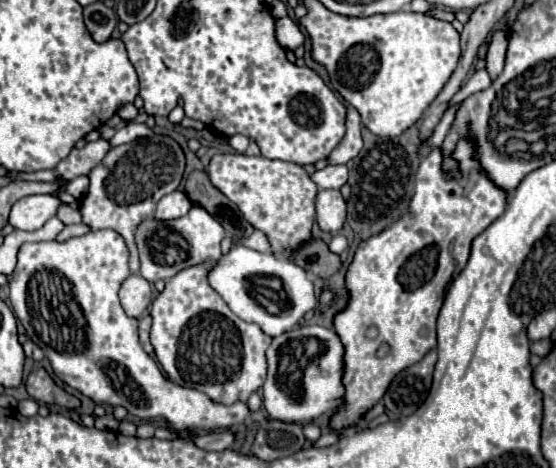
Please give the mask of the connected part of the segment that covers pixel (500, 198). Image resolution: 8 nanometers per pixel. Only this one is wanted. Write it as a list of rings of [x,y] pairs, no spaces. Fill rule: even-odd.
[[[459,141],[457,149],[453,153],[453,159],[459,161],[459,167],[463,171],[461,179],[449,179],[441,171],[441,151],[433,149],[419,165],[419,171],[415,175],[415,195],[409,205],[409,213],[405,213],[399,221],[383,229],[379,235],[363,241],[355,257],[345,273],[345,287],[349,291],[347,307],[333,317],[333,329],[339,335],[345,355],[343,355],[343,403],[341,407],[331,415],[329,427],[333,431],[341,431],[347,427],[355,427],[371,407],[375,407],[387,387],[391,385],[393,377],[409,367],[411,363],[417,363],[423,359],[423,355],[431,349],[435,349],[435,321],[439,315],[439,309],[443,305],[447,285],[453,279],[455,273],[455,259],[451,255],[459,255],[459,271],[465,267],[471,251],[471,241],[485,231],[503,211],[507,203],[507,195],[495,187],[487,175],[481,171],[479,163],[473,159],[473,143],[471,141]],[[381,343],[389,343],[391,353],[389,357],[375,357],[375,351]]]

